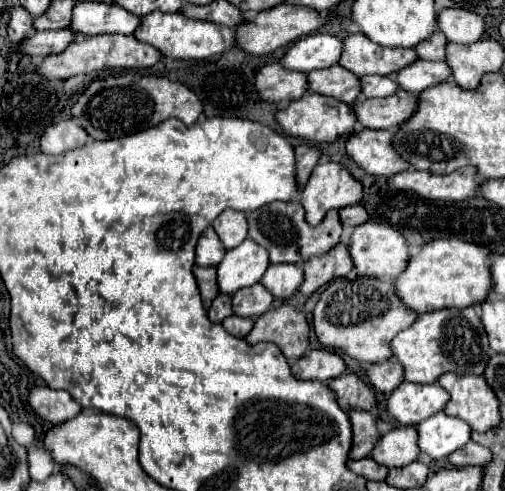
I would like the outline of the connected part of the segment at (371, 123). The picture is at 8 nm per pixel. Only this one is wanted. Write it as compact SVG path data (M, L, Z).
M399 89L385 99L365 99L353 105L355 119L367 129L391 129L415 111L415 95Z

